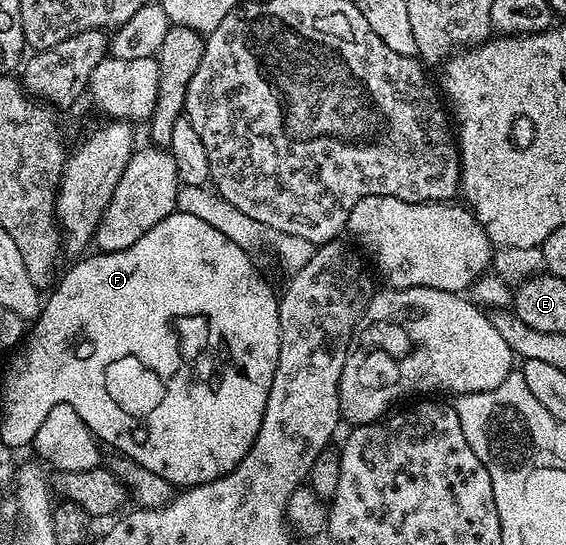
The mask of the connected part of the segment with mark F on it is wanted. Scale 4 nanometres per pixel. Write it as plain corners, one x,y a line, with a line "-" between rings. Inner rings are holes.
173,211
127,249
119,252
99,251
96,255
79,259
63,276
61,273
49,293
51,296
45,297
38,319
33,321
32,327
37,330
40,342
46,346
42,356
46,372
54,372
54,380
62,380
62,396
70,396
66,404
80,414
95,437
103,445
111,444
125,459
133,460
153,474
158,474
173,486
207,484
228,475
245,458
252,442
258,437
270,393
269,384
278,365
279,297
272,289
266,288
267,277
258,271
258,267
250,261
248,254
244,254
244,250
240,250
240,246
236,246
236,242
227,240
220,230
208,226
208,222
200,222
200,218
187,212

